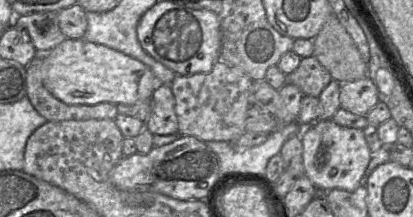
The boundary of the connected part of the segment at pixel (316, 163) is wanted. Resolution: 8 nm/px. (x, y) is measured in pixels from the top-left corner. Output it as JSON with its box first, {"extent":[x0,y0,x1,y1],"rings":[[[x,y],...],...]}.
{"extent":[300,119,371,190],"rings":[[[319,119],[310,126],[302,127],[304,127],[304,130],[300,137],[303,145],[305,176],[318,190],[356,190],[360,186],[360,180],[365,174],[371,160],[371,152],[368,148],[363,130],[339,126],[332,119]]]}

